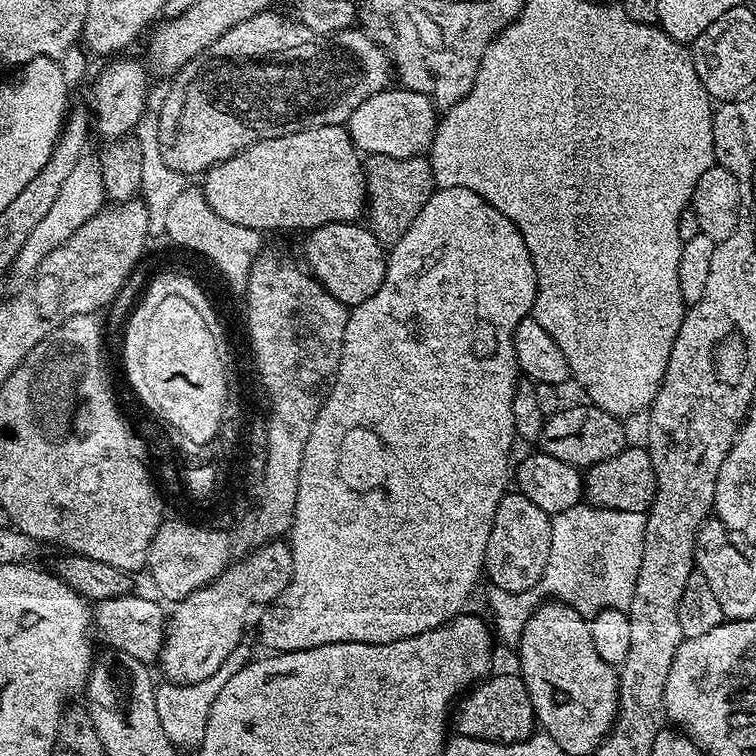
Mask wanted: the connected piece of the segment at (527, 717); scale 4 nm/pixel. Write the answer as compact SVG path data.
M489 675L459 697L454 708L455 735L478 738L495 744L517 744L528 740L538 728L536 711L530 702L523 679L519 675Z

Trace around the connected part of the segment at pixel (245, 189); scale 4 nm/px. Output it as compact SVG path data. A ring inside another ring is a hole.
M331 124L330 126L318 126L317 128L307 128L294 134L286 134L282 138L270 138L266 142L258 142L250 146L244 152L238 153L234 158L224 160L221 164L215 164L207 172L203 173L202 191L206 202L210 202L210 210L218 214L218 218L226 218L226 222L234 222L234 226L250 226L256 228L261 234L268 234L275 228L304 228L311 230L320 228L324 224L333 224L334 222L356 222L361 219L362 213L366 208L366 197L368 195L368 185L364 183L364 160L361 153L356 151L351 134L343 124Z

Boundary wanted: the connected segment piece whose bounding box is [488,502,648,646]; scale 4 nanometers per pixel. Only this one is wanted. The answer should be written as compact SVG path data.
M587 502L570 506L570 510L562 510L552 517L550 558L546 558L546 570L540 582L525 592L503 592L501 588L489 587L488 608L496 619L495 635L499 639L501 636L512 646L519 645L526 622L530 622L534 610L545 603L546 597L568 604L569 607L581 612L585 618L595 616L604 608L628 609L630 598L634 598L634 582L638 582L638 566L642 566L642 542L646 534L647 521L647 515L642 512L595 508Z

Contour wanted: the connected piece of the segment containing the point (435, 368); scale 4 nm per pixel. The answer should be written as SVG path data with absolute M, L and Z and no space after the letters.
M436 188L422 210L418 210L414 222L410 222L406 234L391 245L387 257L386 278L382 278L382 286L378 286L378 291L370 294L366 302L355 305L348 313L340 364L327 389L328 396L326 392L318 414L308 426L308 437L300 459L292 526L286 532L286 543L292 553L292 579L278 598L261 611L264 613L260 616L260 640L273 653L310 650L314 646L334 642L398 642L402 638L426 634L461 615L465 611L464 603L471 598L480 576L482 580L486 542L490 542L494 510L498 510L498 502L510 484L508 459L512 456L512 443L518 440L514 430L514 394L518 383L514 330L522 318L529 316L529 305L444 304L444 287L449 284L452 288L460 288L465 284L476 300L531 297L534 292L534 262L530 258L530 250L526 250L522 234L502 210L490 206L490 202L474 194L474 190Z

